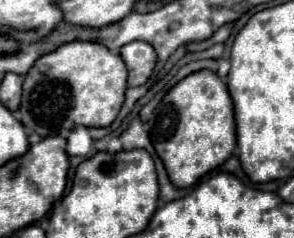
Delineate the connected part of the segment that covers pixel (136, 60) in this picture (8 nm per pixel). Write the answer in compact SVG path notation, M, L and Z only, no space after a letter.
M135 40L125 44L119 50L121 58L127 64L129 70L129 86L141 86L149 80L149 76L153 74L153 68L157 64L157 52L149 42L143 40Z

